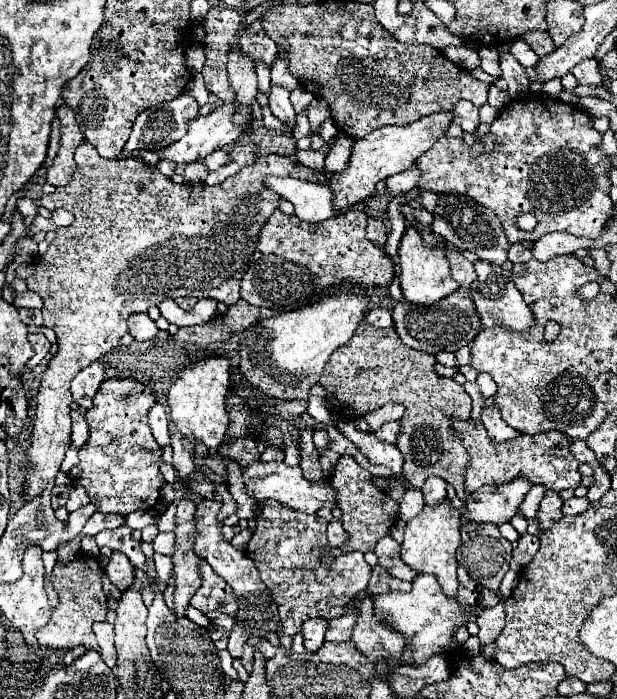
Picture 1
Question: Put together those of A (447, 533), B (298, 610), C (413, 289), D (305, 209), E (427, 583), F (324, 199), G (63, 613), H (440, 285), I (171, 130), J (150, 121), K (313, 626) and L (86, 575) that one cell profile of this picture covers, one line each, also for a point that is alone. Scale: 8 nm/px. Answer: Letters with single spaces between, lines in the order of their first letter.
A
B
C H
D F
E
G L
I J
K

